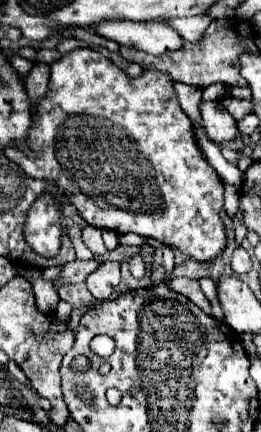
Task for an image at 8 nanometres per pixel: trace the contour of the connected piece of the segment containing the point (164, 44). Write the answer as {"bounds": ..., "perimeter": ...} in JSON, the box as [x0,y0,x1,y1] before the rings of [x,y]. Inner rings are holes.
{"bounds":[90,21,182,55],"perimeter":[[[108,21],[100,23],[96,27],[90,27],[90,31],[112,39],[120,45],[134,47],[144,53],[152,55],[164,55],[166,51],[176,51],[182,47],[182,37],[174,27],[170,27],[166,21],[144,21],[144,23],[132,23],[132,21]]]}

